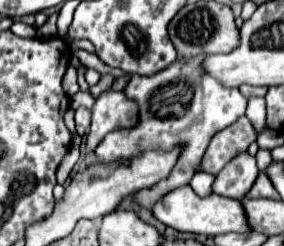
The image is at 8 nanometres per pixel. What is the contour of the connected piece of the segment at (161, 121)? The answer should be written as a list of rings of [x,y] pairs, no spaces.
[[[206,55],[198,57],[178,57],[174,65],[162,69],[162,73],[156,73],[152,77],[140,77],[132,75],[128,87],[124,89],[128,97],[136,99],[140,107],[140,123],[134,129],[122,129],[116,133],[108,133],[100,145],[96,147],[96,157],[100,161],[116,161],[122,157],[134,157],[142,149],[172,149],[174,145],[184,145],[182,157],[178,165],[174,167],[172,175],[166,181],[160,181],[158,185],[150,189],[142,189],[134,195],[136,203],[144,209],[152,209],[152,205],[166,195],[168,191],[186,185],[192,175],[196,173],[196,167],[200,165],[202,153],[206,151],[210,139],[220,129],[232,125],[238,117],[246,111],[246,97],[239,89],[224,87],[218,79],[210,77],[200,65],[206,59]]]

